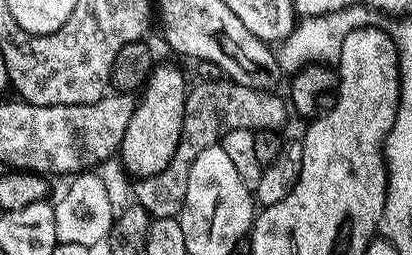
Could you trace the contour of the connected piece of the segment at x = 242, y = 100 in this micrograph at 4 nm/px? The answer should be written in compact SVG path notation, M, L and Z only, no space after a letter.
M229 80L199 81L196 86L195 90L193 87L186 95L184 128L180 132L180 144L176 144L176 152L172 160L168 160L168 168L133 183L133 201L143 206L151 219L177 218L182 213L184 196L188 193L188 172L192 172L192 160L196 160L196 156L200 156L204 148L219 145L223 136L233 130L278 130L286 122L288 102L285 97L277 98L277 93L253 90Z

